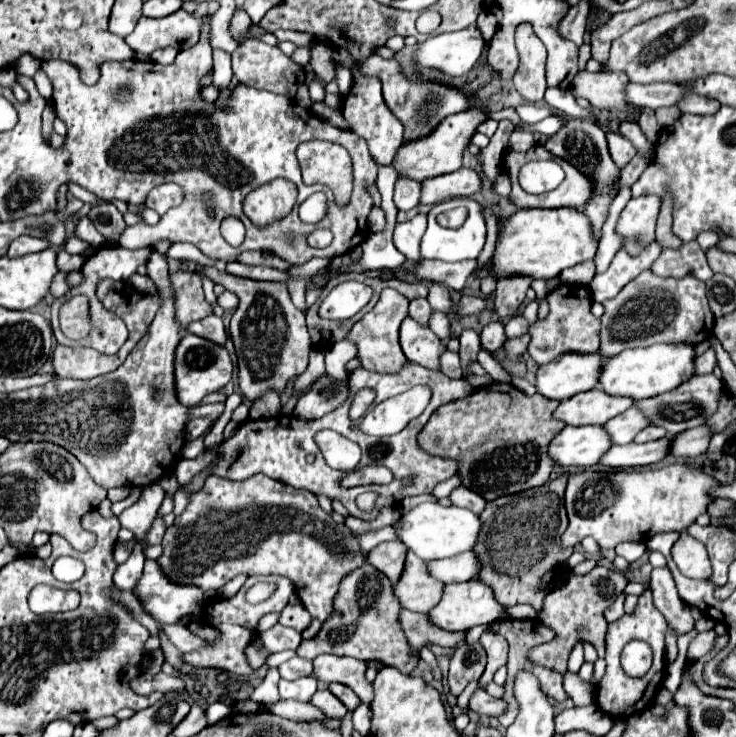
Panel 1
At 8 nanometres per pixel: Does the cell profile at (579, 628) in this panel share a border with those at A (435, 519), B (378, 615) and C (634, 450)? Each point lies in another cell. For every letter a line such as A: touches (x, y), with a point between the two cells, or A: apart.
A: apart
B: apart
C: apart

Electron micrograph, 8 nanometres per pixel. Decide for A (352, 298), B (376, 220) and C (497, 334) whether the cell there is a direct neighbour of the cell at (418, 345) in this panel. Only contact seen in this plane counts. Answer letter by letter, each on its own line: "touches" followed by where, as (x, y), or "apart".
A: apart
B: apart
C: apart

